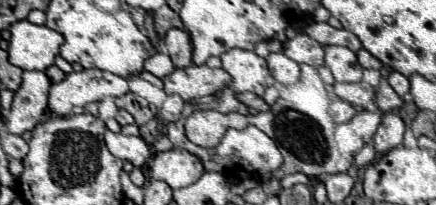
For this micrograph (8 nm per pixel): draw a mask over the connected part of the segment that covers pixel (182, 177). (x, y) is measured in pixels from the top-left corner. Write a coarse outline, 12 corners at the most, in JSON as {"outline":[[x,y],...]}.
{"outline":[[178,148],[154,154],[150,170],[170,188],[204,174],[200,158]]}

